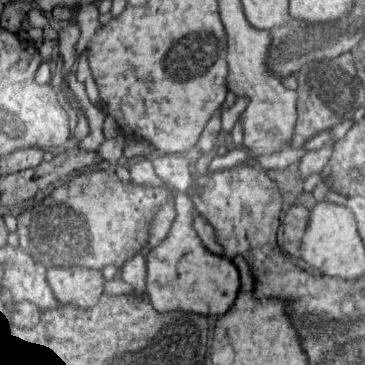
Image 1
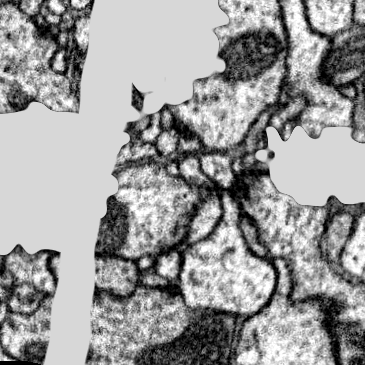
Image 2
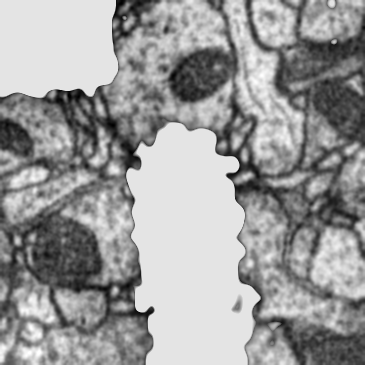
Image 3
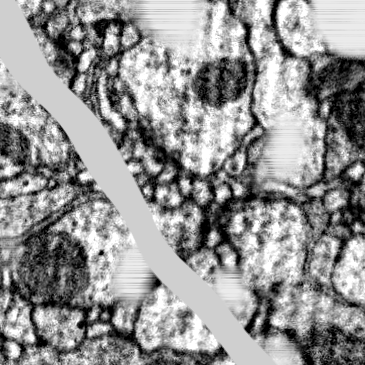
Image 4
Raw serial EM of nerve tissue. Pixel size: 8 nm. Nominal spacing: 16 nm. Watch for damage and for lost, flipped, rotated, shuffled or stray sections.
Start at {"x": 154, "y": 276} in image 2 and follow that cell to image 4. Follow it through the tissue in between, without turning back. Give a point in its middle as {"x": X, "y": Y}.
{"x": 98, "y": 330}

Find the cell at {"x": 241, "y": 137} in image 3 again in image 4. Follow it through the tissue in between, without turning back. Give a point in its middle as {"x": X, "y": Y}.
{"x": 253, "y": 154}

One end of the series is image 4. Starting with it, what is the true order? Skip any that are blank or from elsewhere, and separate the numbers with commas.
4, 3, 1, 2

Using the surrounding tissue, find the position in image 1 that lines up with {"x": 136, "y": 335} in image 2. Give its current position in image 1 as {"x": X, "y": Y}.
{"x": 102, "y": 343}

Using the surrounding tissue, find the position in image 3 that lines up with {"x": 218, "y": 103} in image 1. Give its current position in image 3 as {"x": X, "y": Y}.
{"x": 226, "y": 122}

